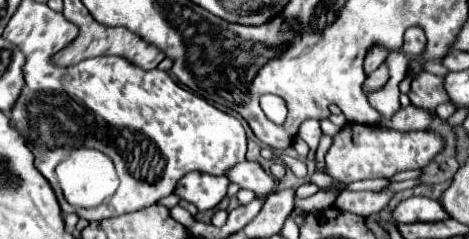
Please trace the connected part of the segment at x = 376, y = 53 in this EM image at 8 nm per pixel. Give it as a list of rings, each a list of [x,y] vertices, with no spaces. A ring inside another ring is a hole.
[[[373,46],[369,52],[367,52],[367,58],[365,58],[365,74],[371,74],[373,70],[377,70],[377,66],[387,58],[391,50],[389,48],[379,48]]]

